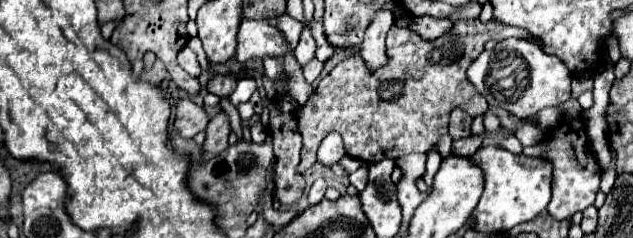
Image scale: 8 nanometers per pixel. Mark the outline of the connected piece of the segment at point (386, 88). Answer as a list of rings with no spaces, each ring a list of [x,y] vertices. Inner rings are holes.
[[[479,18],[455,22],[449,34],[433,42],[423,40],[409,28],[393,26],[387,36],[387,66],[371,74],[365,70],[359,54],[349,56],[321,78],[317,92],[299,108],[297,120],[303,136],[303,150],[297,172],[303,174],[315,164],[317,148],[329,132],[339,132],[345,150],[349,150],[353,158],[369,164],[385,158],[397,160],[411,152],[429,152],[437,140],[447,134],[453,108],[465,110],[471,118],[487,112],[487,100],[471,86],[465,72],[483,52],[487,40],[499,42],[511,36],[531,40],[523,28],[505,26],[495,20],[483,24]]]

